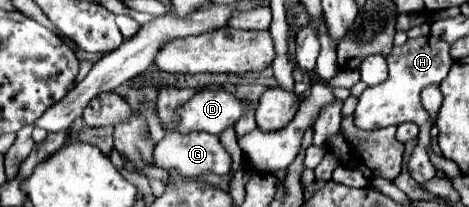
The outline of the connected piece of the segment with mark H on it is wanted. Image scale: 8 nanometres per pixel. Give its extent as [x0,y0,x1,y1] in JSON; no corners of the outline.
[355,35,451,184]

